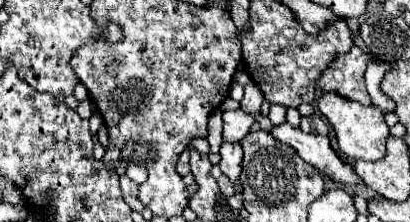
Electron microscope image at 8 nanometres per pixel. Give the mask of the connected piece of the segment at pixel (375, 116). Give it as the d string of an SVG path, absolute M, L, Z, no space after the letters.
M325 93L319 99L319 111L329 119L329 123L335 129L335 137L339 143L339 149L349 157L349 159L363 159L363 161L379 161L387 155L385 151L385 141L389 137L389 127L385 123L385 115L371 107L363 107L357 101L347 101L339 97L337 93Z

